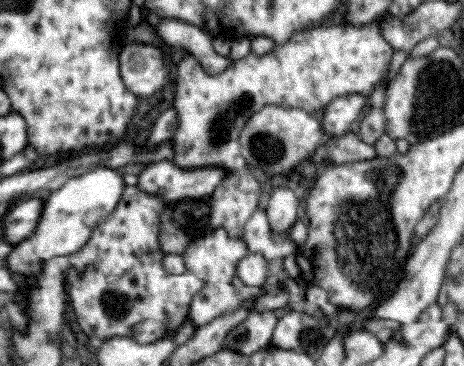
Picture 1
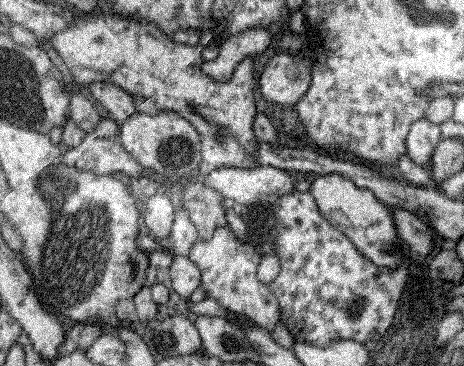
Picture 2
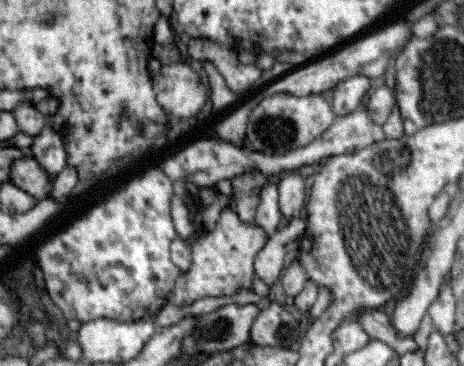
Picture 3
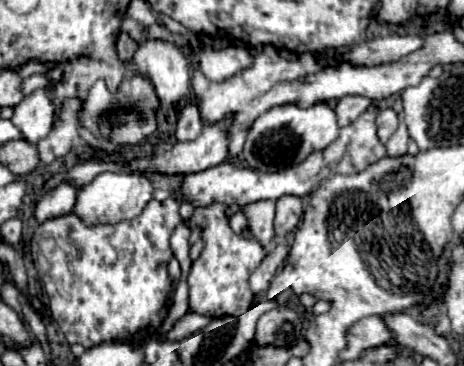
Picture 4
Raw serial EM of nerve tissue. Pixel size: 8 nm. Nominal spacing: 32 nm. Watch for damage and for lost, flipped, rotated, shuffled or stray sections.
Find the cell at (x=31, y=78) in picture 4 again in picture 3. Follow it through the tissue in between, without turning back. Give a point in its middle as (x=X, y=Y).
(x=50, y=106)

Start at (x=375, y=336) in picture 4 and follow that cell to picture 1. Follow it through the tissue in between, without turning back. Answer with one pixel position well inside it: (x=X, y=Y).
(x=361, y=347)

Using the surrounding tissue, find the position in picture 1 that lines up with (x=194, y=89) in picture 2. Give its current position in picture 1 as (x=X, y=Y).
(x=243, y=82)

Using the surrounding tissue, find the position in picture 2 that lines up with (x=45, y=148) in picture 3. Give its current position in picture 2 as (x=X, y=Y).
(x=424, y=131)

